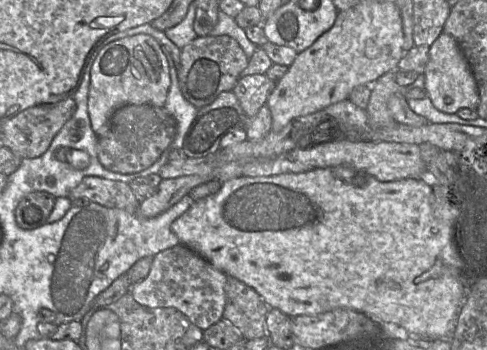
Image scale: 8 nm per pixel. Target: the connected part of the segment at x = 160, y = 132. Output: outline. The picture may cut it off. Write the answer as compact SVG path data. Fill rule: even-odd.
M126 105L117 109L108 124L108 133L98 136L100 163L109 171L120 174L140 172L153 165L177 134L177 121L164 107Z

